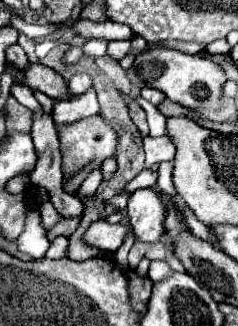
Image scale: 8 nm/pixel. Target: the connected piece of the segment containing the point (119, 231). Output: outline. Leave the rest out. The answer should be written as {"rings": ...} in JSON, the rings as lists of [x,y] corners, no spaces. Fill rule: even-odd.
{"rings":[[[94,221],[82,235],[82,241],[86,245],[92,245],[100,251],[106,251],[106,253],[114,253],[122,241],[124,241],[124,235],[126,235],[128,227],[124,225],[110,225],[108,221]]]}

